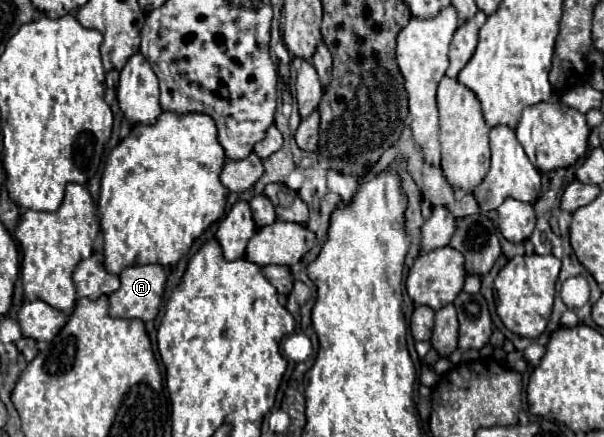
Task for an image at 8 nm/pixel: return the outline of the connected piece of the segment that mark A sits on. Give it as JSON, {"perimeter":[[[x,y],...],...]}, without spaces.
{"perimeter":[[[131,266],[125,268],[119,278],[119,290],[109,296],[109,316],[139,318],[143,322],[155,320],[167,280],[163,266]]]}

